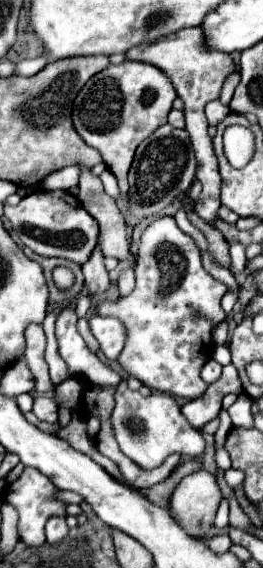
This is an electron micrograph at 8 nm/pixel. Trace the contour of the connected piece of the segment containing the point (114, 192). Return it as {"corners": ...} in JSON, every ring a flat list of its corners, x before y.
{"corners":[[106,168,102,174,100,174,100,180,102,180,102,184,104,184,104,190,106,190,106,194,108,194,108,196,116,198,116,196,120,194,120,190,118,190,118,184,116,184,116,178,114,178,114,174,110,174,110,170,108,170,108,168]]}

